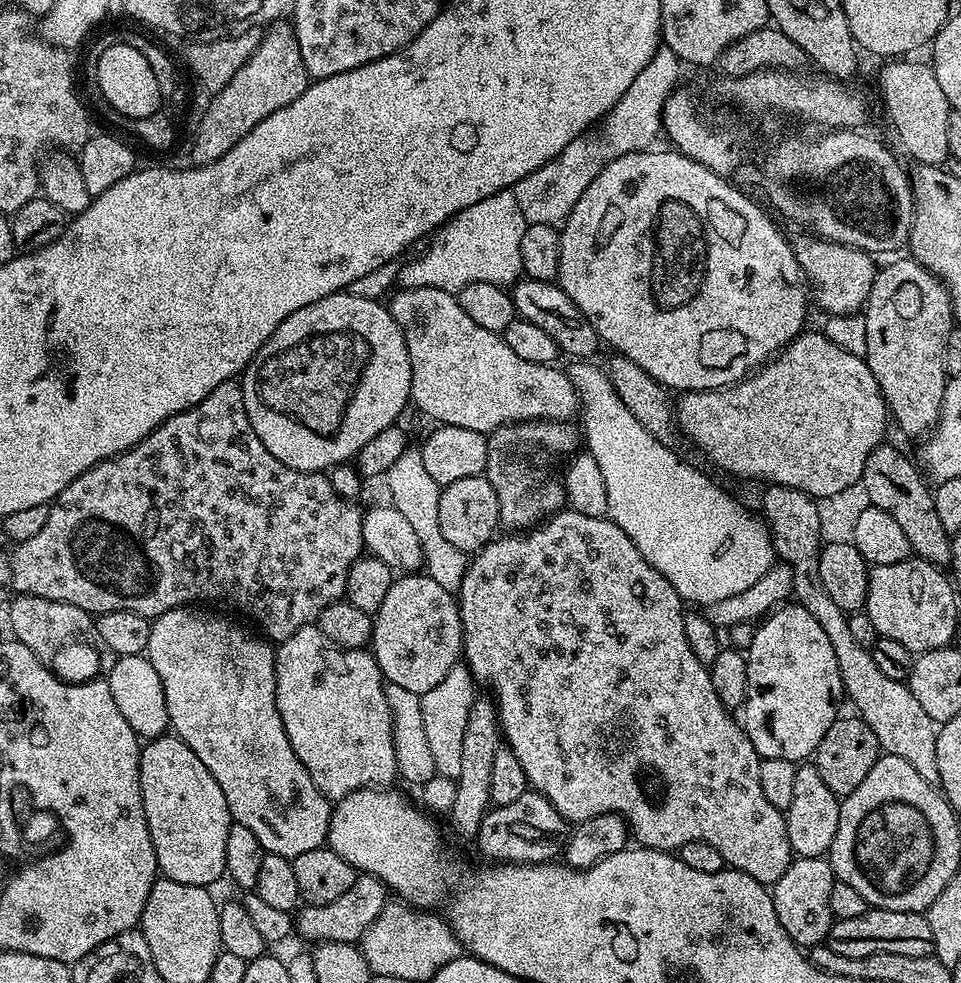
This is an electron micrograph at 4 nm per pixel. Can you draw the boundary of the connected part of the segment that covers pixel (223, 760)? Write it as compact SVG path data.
M192 606L175 608L151 621L146 655L154 670L158 670L158 678L162 678L171 731L202 758L202 766L214 774L214 782L226 794L226 806L233 821L253 832L265 853L273 852L292 861L298 854L325 847L333 805L314 786L314 778L310 778L306 766L294 754L290 738L286 738L286 726L282 726L276 705L273 645L255 631L247 632L220 616L196 611L200 610Z

